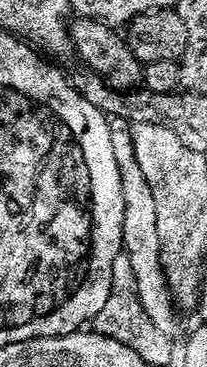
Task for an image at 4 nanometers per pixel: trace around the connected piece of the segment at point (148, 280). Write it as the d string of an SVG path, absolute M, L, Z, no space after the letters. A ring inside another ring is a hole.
M110 117L108 123L112 153L119 169L121 195L124 199L123 252L132 266L132 273L136 278L137 295L140 296L140 303L144 307L145 314L160 331L172 335L176 333L176 315L178 313L159 262L160 243L156 226L156 203L153 202L152 191L147 186L140 163L136 160L135 147L132 145L131 122L124 120L123 117Z

